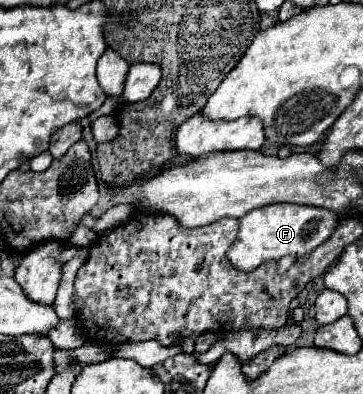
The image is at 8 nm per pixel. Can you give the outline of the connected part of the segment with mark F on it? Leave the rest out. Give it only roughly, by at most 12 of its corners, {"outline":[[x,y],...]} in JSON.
{"outline":[[273,205],[239,219],[229,261],[301,257],[335,231],[333,211]]}

